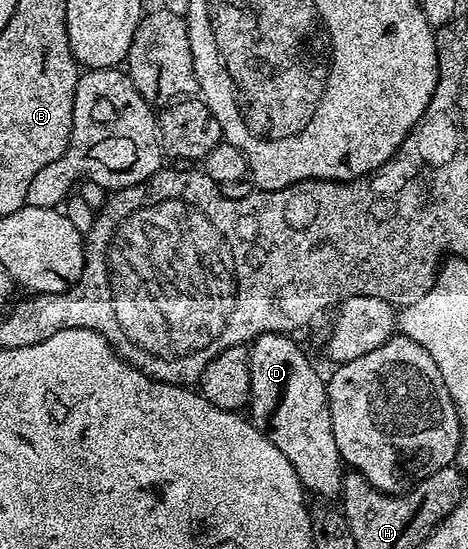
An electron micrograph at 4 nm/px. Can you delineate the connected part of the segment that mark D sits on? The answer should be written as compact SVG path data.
M269 333L252 340L251 418L262 424L264 434L282 449L286 461L294 465L294 473L298 473L305 492L332 501L344 490L346 464L338 453L338 441L334 441L328 389L322 375L320 379L319 373L308 364L303 349L292 339L295 338L284 333Z

